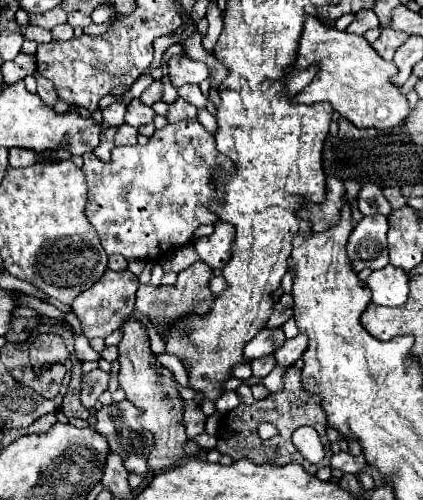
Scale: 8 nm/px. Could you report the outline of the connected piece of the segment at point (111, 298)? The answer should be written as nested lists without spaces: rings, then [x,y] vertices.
[[[105,270],[103,278],[99,278],[99,282],[95,282],[95,286],[91,286],[91,290],[85,290],[73,302],[73,312],[81,320],[85,336],[87,338],[97,338],[97,336],[105,338],[107,334],[117,330],[123,324],[123,320],[133,312],[137,288],[139,288],[139,280],[133,272],[129,272],[129,270],[121,270],[121,272]]]

